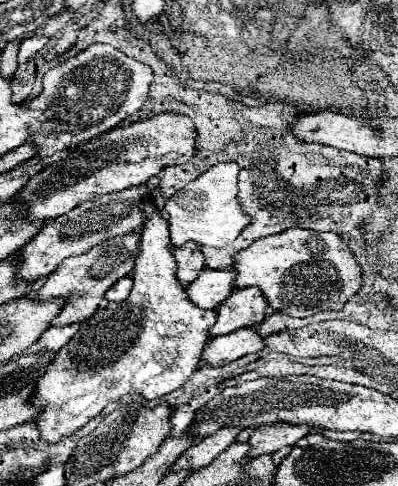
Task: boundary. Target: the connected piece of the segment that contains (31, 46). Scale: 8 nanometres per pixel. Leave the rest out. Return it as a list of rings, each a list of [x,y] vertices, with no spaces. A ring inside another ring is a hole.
[[[28,36],[22,40],[22,46],[20,46],[20,52],[18,52],[18,62],[24,64],[30,56],[38,54],[46,44],[48,44],[48,36]]]

